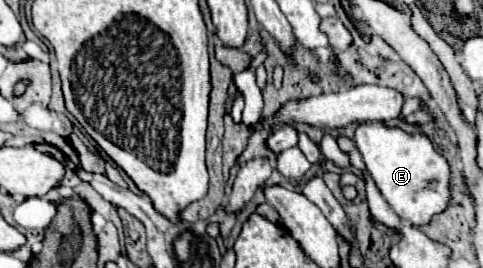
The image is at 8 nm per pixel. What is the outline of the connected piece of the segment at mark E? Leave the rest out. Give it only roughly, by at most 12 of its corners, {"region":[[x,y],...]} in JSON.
{"region":[[364,122],[354,142],[400,220],[446,208],[448,162],[426,136]]}

